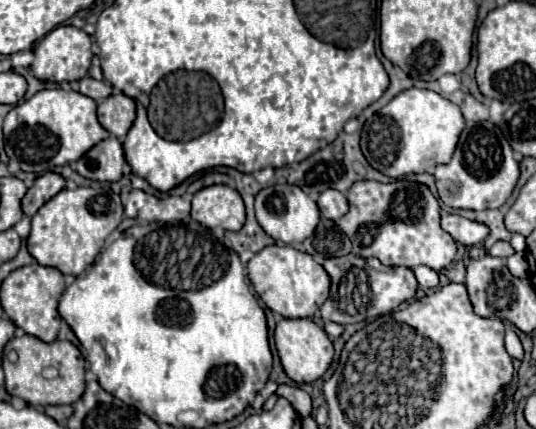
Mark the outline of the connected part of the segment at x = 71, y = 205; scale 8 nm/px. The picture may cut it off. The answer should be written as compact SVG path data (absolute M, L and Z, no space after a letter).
M76 187L62 189L32 217L32 231L28 237L30 255L46 267L56 267L64 275L80 275L96 259L108 235L120 225L124 207L120 195L110 187Z

